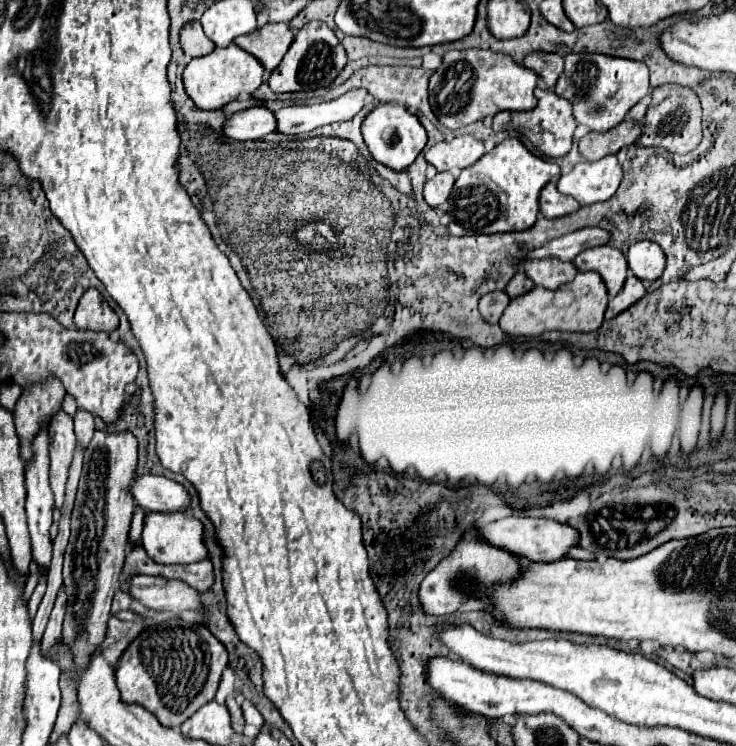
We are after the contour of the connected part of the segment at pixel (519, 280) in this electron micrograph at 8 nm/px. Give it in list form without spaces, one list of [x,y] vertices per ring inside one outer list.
[[[518,270],[516,276],[508,282],[508,286],[506,286],[506,294],[508,294],[510,298],[516,298],[516,296],[522,296],[522,294],[530,292],[532,288],[534,288],[534,282],[528,280],[528,276],[524,274],[524,270]]]

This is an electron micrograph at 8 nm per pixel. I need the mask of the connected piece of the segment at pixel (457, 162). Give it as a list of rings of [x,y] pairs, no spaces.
[[[470,134],[456,136],[452,142],[434,144],[426,152],[426,162],[432,164],[438,172],[452,168],[468,168],[484,154],[484,144]]]

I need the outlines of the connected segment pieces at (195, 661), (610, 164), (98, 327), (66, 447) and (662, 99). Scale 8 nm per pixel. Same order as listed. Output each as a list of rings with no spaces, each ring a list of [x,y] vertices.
[[[168,620],[146,626],[126,648],[116,668],[120,700],[140,704],[166,728],[178,728],[200,706],[214,700],[220,676],[228,664],[226,648],[204,624]]]
[[[616,156],[596,162],[580,162],[558,180],[558,190],[576,198],[582,206],[604,202],[614,196],[622,180],[622,166]]]
[[[88,288],[78,302],[74,324],[80,330],[112,334],[118,328],[118,314],[110,308],[108,300],[96,288]]]
[[[66,412],[56,414],[50,422],[50,486],[56,498],[56,508],[60,510],[64,504],[66,494],[66,482],[68,482],[68,470],[74,458],[74,446],[76,436],[72,428],[72,418]]]
[[[662,84],[652,92],[652,104],[648,106],[648,112],[646,112],[646,128],[636,144],[662,146],[674,154],[688,154],[702,140],[700,116],[702,116],[700,100],[692,88],[686,88],[680,84]]]

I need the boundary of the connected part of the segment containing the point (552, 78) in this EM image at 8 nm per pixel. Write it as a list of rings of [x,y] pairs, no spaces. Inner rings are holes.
[[[538,52],[538,54],[528,54],[524,66],[534,70],[548,88],[554,88],[558,76],[564,72],[564,58],[560,54]]]

